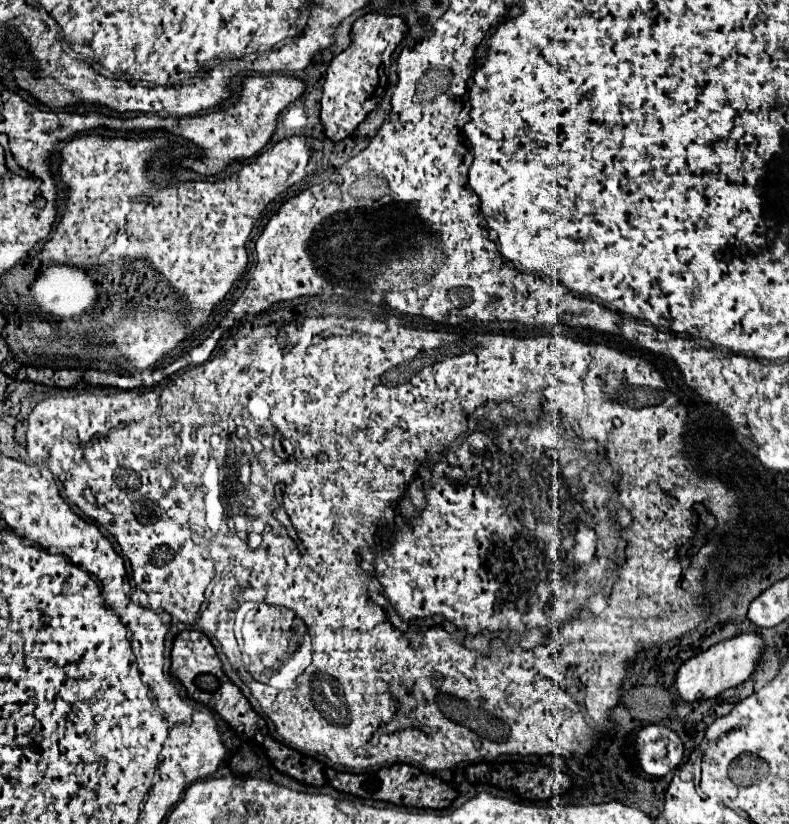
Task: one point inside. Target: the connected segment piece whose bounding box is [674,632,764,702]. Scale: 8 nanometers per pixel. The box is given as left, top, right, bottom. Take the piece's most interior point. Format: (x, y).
(725, 665)

